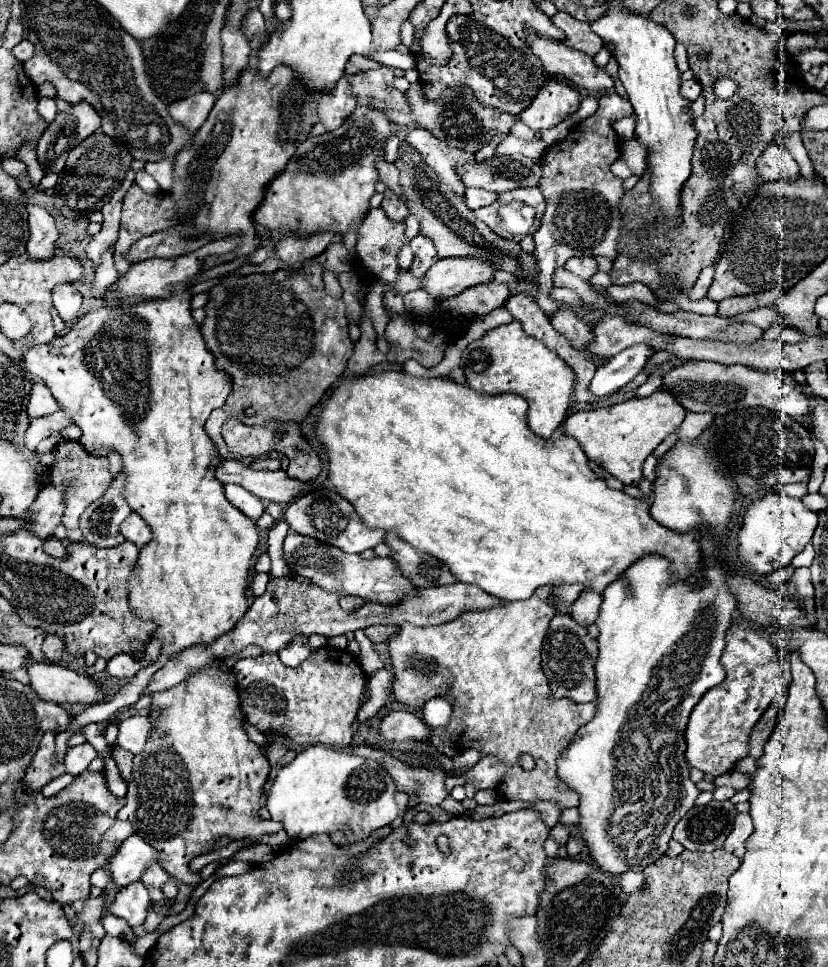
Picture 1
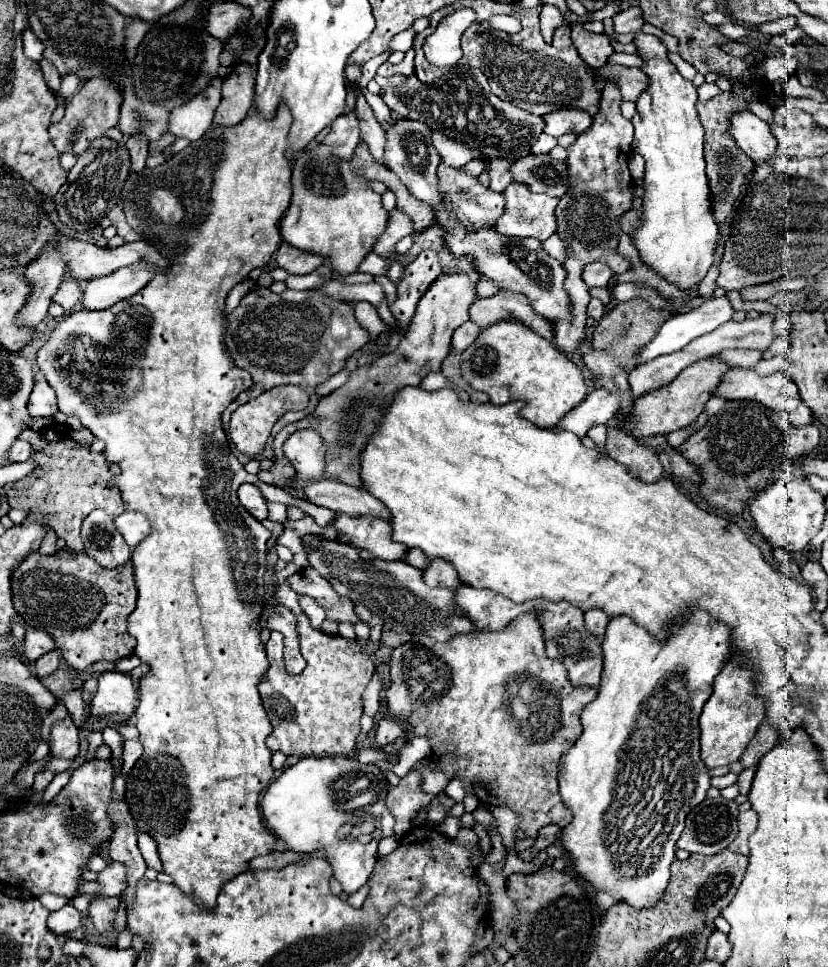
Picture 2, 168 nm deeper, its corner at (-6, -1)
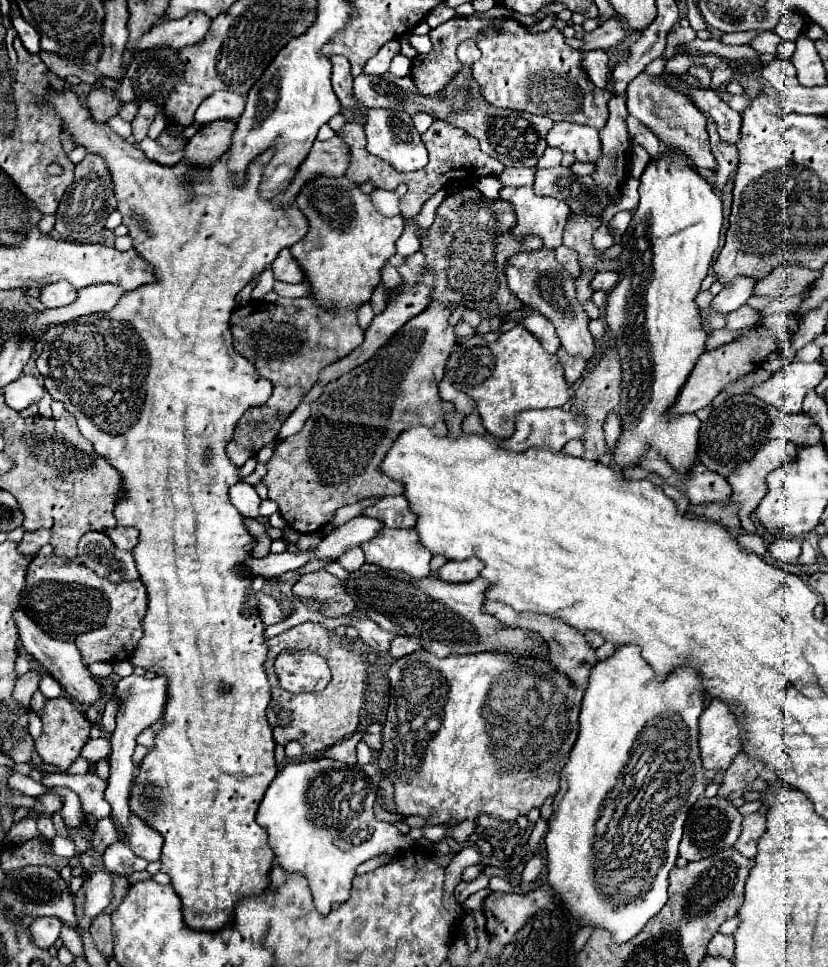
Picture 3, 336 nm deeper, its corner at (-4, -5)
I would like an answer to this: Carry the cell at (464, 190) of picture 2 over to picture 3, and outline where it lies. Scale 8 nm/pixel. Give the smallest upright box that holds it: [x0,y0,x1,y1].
[398,187,544,319]

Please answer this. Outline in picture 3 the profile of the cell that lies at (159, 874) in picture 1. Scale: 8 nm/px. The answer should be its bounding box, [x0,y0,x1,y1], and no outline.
[126,813,164,861]

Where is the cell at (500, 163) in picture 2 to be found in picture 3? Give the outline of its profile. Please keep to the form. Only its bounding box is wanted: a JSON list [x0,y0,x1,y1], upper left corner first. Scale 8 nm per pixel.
[498,167,534,185]

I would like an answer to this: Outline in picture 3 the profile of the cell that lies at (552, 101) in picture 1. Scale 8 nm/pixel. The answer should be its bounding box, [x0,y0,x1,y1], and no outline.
[546,123,600,163]

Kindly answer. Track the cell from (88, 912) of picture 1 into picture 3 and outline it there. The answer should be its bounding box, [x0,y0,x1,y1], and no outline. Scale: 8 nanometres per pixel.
[28,917,62,949]

